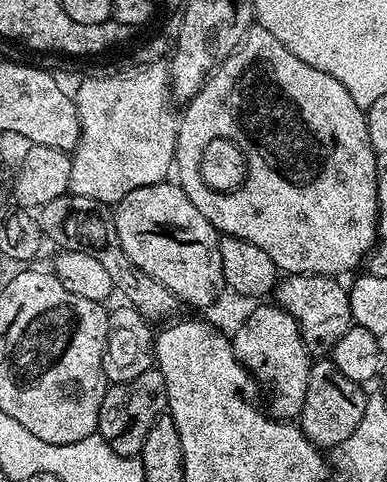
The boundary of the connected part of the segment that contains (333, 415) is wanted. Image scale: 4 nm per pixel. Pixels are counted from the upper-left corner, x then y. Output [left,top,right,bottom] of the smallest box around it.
[299,358,368,449]

